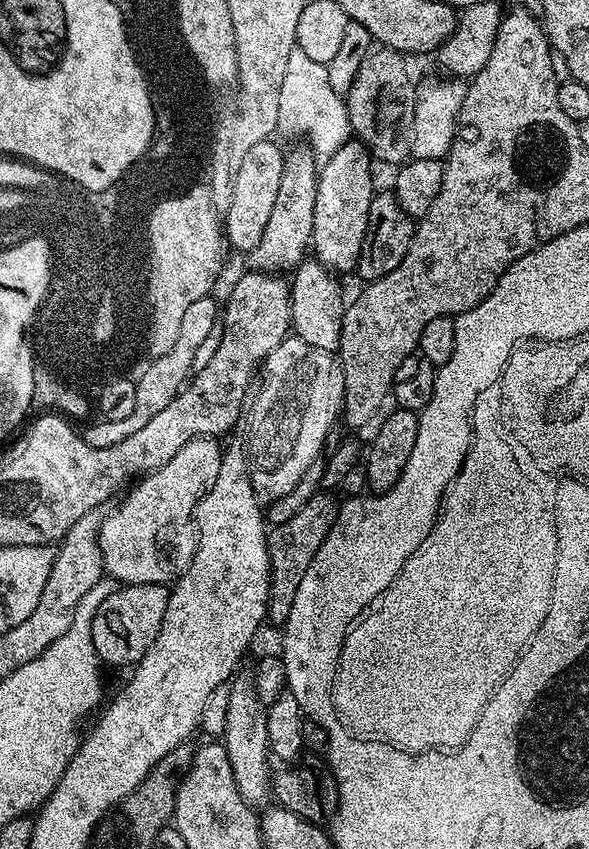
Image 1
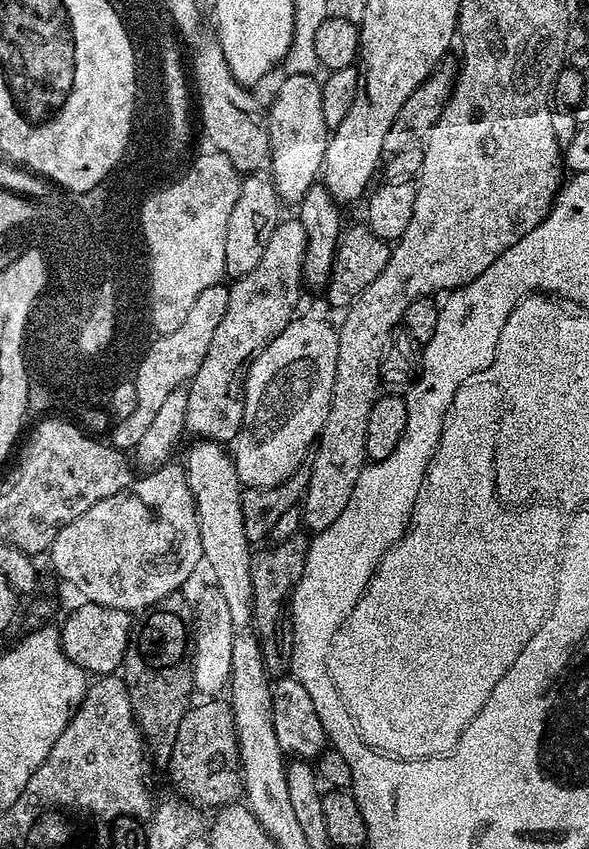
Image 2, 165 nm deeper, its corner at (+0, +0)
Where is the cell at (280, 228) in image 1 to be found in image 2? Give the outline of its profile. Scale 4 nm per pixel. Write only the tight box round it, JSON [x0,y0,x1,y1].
[266,74,330,205]

